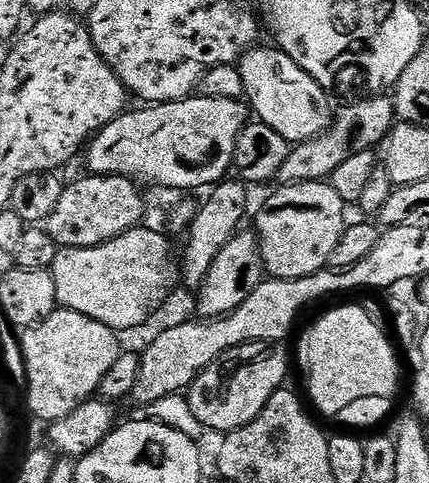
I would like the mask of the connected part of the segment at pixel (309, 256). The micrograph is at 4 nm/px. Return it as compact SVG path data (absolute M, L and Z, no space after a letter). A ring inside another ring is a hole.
M309 181L295 185L283 185L275 188L275 193L262 205L258 213L258 229L256 236L262 248L262 263L265 272L271 278L300 279L313 273L323 272L330 264L330 256L340 243L340 235L346 230L348 206L336 195L334 188L326 181Z

